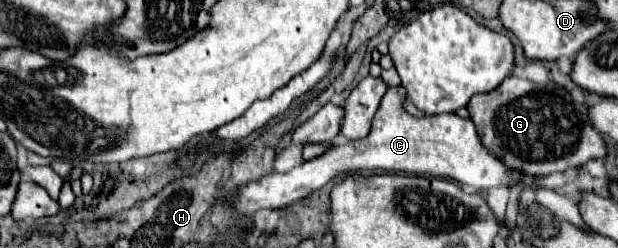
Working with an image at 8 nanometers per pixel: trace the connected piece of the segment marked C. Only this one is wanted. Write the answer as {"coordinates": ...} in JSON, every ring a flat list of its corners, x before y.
{"coordinates":[[402,85,390,87,376,111,374,125,368,137,358,141,346,141,332,145,324,155,302,163,290,173,266,175,260,181,248,183,238,189,236,197,226,201,238,213,256,213,258,209,284,209,298,199,310,195,312,191,326,185,330,179,354,173,354,171,392,171,392,173,412,173,412,175,434,175,450,177,458,183,472,185,476,189,488,187,516,187,522,185,526,173,510,171,494,153,486,151,484,143,478,139,478,131,470,119,462,119,456,113,436,115,436,117,416,117,404,109,406,89]]}

